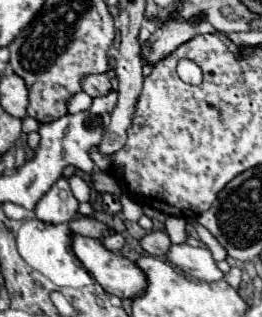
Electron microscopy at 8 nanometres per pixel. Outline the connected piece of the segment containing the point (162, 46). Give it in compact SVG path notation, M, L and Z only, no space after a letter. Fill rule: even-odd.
M193 16L189 20L167 20L161 28L157 28L151 34L149 42L141 44L143 60L155 64L159 58L165 58L177 46L191 40L197 34L197 28L201 22L203 22L203 16Z

